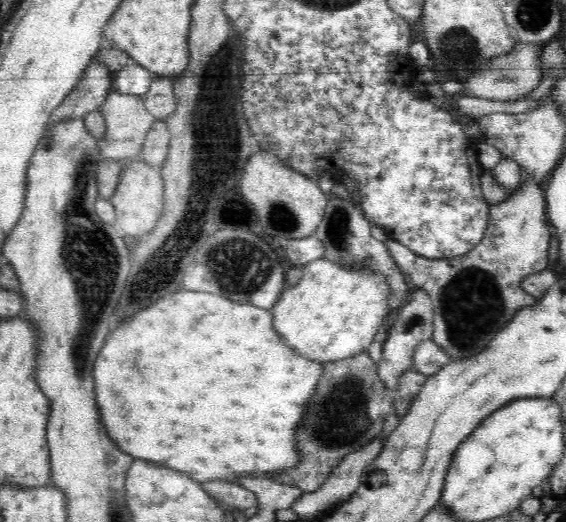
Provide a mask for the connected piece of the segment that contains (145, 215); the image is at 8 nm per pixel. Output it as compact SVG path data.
M136 159L128 161L117 191L110 199L116 213L116 226L119 231L125 237L132 237L134 240L150 233L157 227L163 209L164 195L165 183L161 178L159 167L151 167Z

